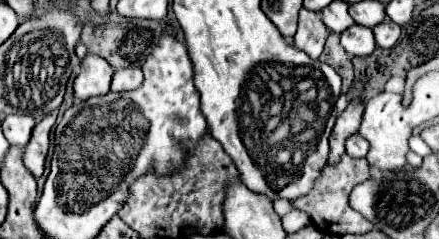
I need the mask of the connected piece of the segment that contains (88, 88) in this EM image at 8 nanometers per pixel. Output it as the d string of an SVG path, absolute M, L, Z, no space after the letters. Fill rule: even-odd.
M87 55L81 61L81 73L77 75L73 83L73 95L81 101L87 101L89 97L105 95L109 93L113 69L99 57L99 55Z

